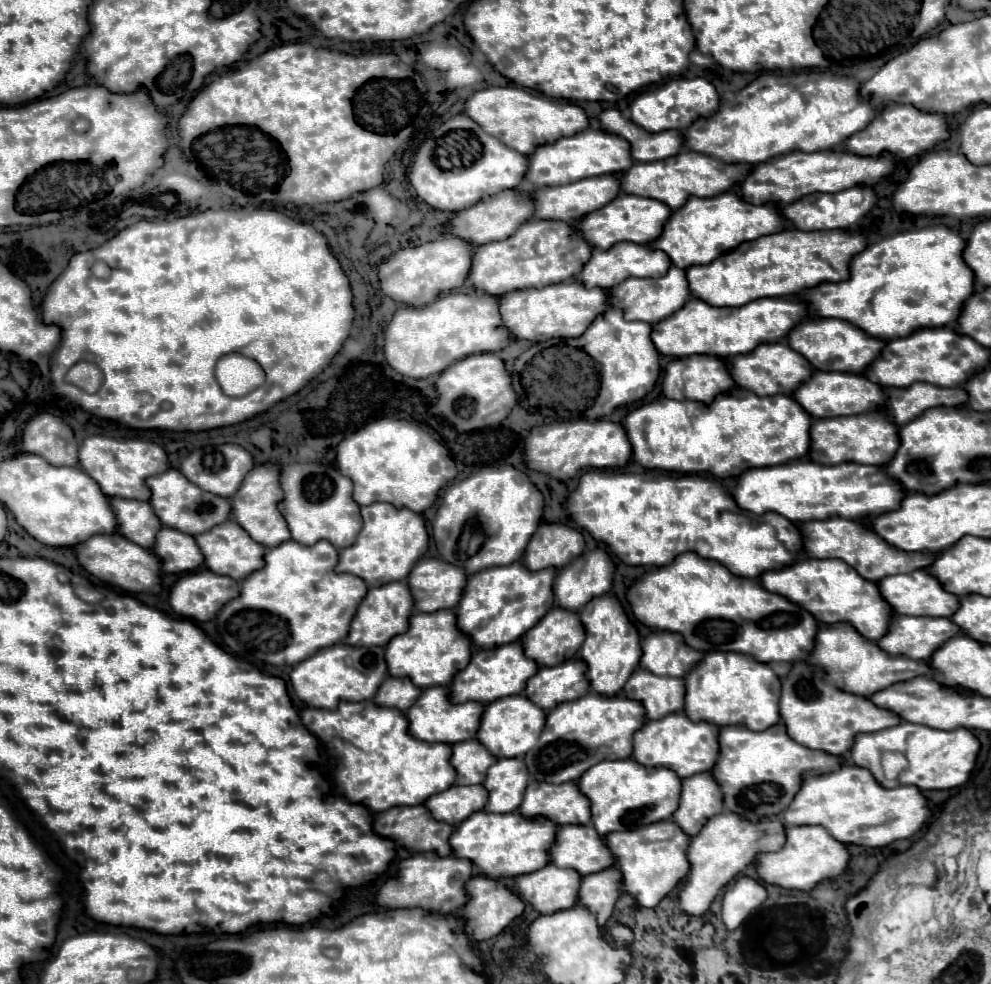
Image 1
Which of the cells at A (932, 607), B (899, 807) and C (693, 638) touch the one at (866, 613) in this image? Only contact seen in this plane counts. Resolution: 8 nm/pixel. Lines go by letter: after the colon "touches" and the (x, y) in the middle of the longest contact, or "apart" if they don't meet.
A: touches (885, 599)
B: apart
C: touches (790, 600)

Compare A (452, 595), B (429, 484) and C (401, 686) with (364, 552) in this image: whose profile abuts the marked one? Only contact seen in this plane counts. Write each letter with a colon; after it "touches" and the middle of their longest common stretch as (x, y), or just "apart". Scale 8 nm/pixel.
A: touches (414, 565)
B: touches (393, 505)
C: apart

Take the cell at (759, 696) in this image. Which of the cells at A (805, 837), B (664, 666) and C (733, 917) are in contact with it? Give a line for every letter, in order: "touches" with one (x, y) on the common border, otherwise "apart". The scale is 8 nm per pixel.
A: apart
B: touches (695, 666)
C: apart

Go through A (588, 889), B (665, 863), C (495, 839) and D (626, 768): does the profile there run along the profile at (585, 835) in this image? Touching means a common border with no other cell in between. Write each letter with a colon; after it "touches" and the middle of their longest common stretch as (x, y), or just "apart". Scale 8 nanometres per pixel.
A: touches (597, 871)
B: touches (610, 850)
C: touches (553, 844)
D: touches (596, 830)

